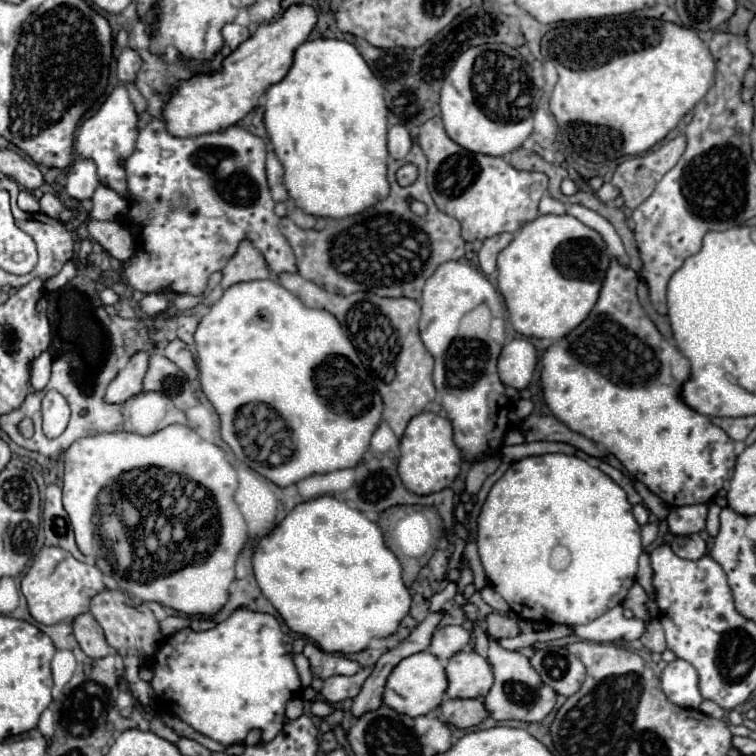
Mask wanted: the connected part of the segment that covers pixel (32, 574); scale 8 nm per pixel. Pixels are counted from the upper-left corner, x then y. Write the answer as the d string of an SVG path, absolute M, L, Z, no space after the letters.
M42 547L34 557L32 567L22 577L22 593L28 601L30 615L42 625L54 625L60 621L72 621L90 607L90 599L104 589L102 571L96 565L74 559L60 547Z

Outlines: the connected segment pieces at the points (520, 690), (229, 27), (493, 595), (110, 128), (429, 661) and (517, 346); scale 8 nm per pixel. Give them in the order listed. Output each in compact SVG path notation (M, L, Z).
M490 641L488 661L494 669L494 685L490 693L484 697L484 703L496 721L508 721L508 719L542 721L554 709L556 691L542 683L540 675L536 673L526 655L512 649L504 649L500 643Z
M226 23L222 29L222 37L224 37L224 43L234 51L242 41L246 41L250 37L250 33L246 27L242 27L238 23Z
M490 586L485 587L480 591L483 601L488 604L495 612L507 614L510 611L506 601L494 591Z
M118 83L114 87L114 91L108 95L108 99L104 101L104 105L90 119L86 119L78 127L78 133L76 133L76 139L74 139L76 153L80 157L94 159L94 163L98 167L98 179L104 185L112 187L122 197L126 195L126 173L124 173L124 167L120 167L118 161L124 159L124 157L130 157L132 151L134 151L136 137L138 137L136 123L138 123L138 115L134 111L134 105L132 105L130 97L128 97L128 91L122 83Z
M420 651L414 653L406 659L402 659L390 673L386 687L384 687L384 695L382 695L382 703L402 715L408 717L420 717L430 713L434 707L440 705L442 695L446 691L446 673L444 673L444 665L430 655L428 651Z
M512 339L498 357L498 373L504 385L524 389L536 369L536 349L526 339Z

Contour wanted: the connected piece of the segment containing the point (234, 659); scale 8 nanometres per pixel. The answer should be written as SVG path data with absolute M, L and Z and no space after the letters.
M238 607L226 621L218 623L208 631L194 631L192 627L184 627L176 631L154 659L154 677L150 681L156 697L174 711L184 723L194 727L198 733L222 743L222 745L240 745L248 731L258 729L262 733L258 745L270 743L284 727L286 721L286 705L288 701L300 693L302 685L298 679L298 671L292 661L292 653L288 653L282 645L282 627L276 617L260 611L252 611L248 607Z

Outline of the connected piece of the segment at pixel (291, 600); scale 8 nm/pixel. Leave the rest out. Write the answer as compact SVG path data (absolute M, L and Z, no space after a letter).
M324 495L296 505L266 537L252 555L256 583L276 607L290 631L306 635L326 653L356 653L368 647L372 637L392 635L410 609L410 593L402 583L396 555L384 545L380 527L344 501Z

